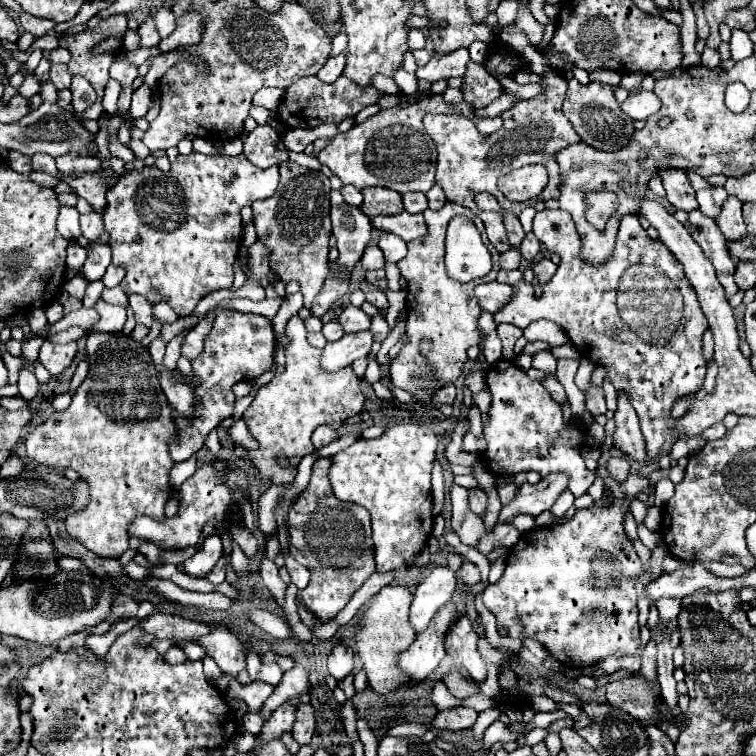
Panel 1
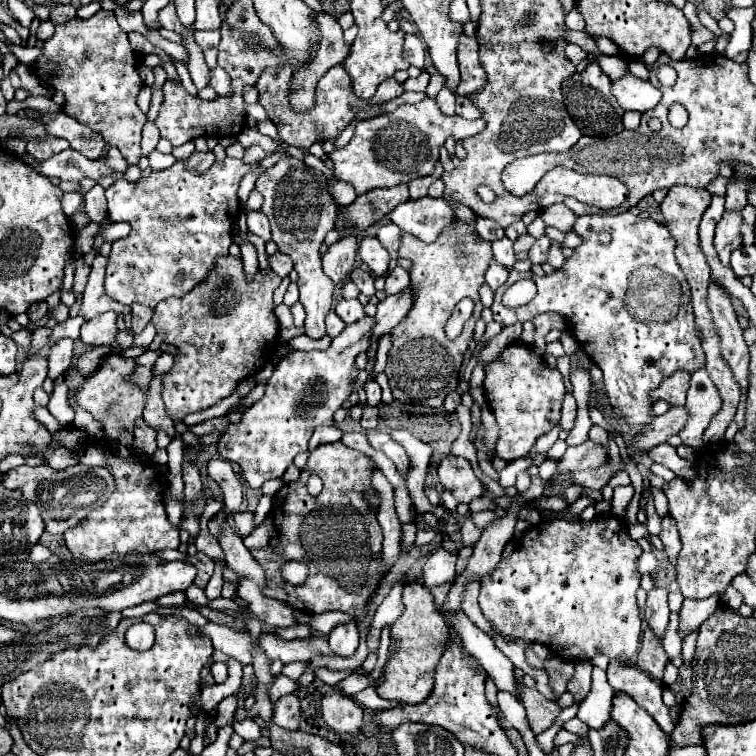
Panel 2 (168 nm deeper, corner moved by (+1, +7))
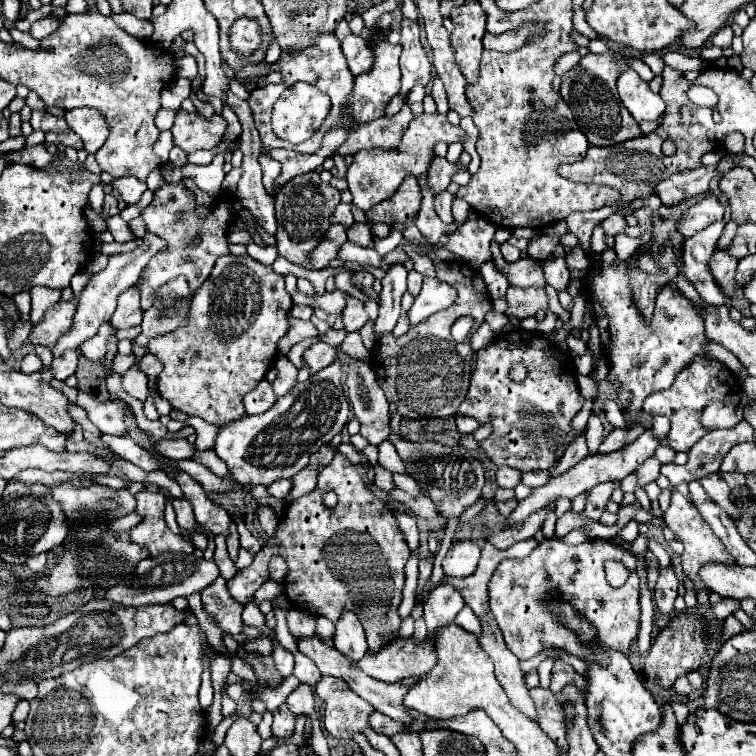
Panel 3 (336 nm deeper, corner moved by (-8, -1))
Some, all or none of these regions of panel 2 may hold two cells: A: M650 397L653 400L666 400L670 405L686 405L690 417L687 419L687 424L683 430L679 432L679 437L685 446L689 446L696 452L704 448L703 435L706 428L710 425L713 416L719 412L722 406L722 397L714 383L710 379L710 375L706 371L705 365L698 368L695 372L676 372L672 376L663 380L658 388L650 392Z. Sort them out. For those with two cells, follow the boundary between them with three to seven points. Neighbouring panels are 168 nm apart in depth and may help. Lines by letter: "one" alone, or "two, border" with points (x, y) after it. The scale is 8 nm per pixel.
A: two, border (691, 373), (686, 390), (685, 404)

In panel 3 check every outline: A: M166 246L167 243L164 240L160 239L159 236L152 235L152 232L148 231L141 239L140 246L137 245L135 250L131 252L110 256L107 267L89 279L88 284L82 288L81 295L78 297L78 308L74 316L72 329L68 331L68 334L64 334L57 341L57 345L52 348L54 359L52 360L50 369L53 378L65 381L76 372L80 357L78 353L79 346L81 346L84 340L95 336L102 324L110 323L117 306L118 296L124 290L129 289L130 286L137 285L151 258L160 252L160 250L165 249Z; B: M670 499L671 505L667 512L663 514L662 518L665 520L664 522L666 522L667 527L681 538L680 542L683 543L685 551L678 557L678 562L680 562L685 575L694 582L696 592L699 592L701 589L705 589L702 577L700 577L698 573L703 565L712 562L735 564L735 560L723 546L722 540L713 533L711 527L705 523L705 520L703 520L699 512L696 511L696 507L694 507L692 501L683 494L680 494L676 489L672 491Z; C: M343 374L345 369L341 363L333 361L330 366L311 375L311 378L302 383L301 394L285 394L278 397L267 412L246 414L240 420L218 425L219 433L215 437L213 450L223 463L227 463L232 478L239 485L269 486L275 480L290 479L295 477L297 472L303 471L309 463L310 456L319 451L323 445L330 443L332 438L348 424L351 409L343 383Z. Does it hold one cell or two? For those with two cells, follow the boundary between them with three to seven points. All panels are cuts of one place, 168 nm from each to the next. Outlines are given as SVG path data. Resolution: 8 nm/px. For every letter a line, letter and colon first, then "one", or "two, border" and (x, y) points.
A: two, border (77, 351), (68, 348), (61, 354), (53, 357)
B: one
C: one

